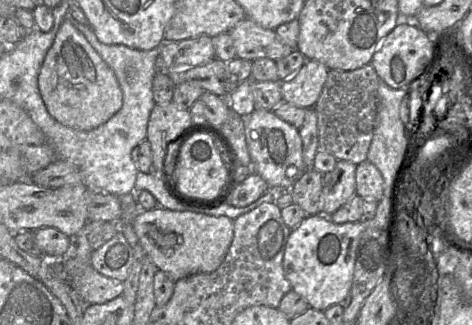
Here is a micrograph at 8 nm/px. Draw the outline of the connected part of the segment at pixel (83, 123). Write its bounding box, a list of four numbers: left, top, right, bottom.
[38,17,123,130]

